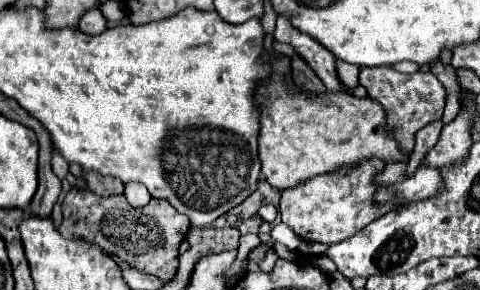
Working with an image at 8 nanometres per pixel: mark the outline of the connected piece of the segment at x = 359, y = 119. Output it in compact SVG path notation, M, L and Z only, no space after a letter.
M264 54L264 58L272 64L274 74L258 88L262 124L258 142L262 176L274 188L294 188L314 176L330 174L338 168L350 170L370 158L378 158L384 164L404 162L410 158L386 128L386 112L376 100L368 96L356 98L350 92L310 96L296 90L296 94L290 94L284 80L290 70L290 60L286 56L274 60L268 54Z

